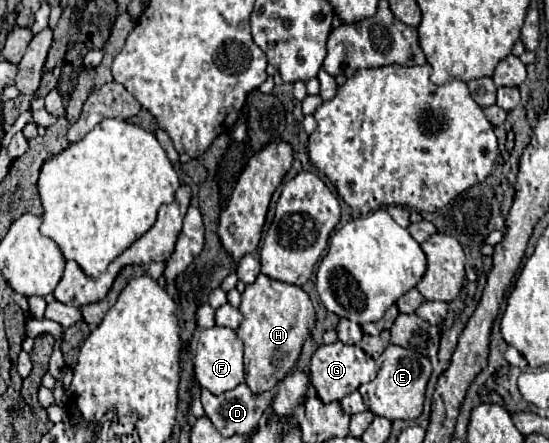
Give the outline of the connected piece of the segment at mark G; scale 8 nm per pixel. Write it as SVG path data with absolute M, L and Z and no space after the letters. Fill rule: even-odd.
M337 340L333 344L319 346L315 350L315 354L311 356L309 372L311 372L313 386L317 388L317 396L323 402L333 402L333 400L341 400L343 396L351 394L361 384L371 382L375 378L375 374L377 374L377 364L359 346L349 346L349 344L343 344L343 342Z

